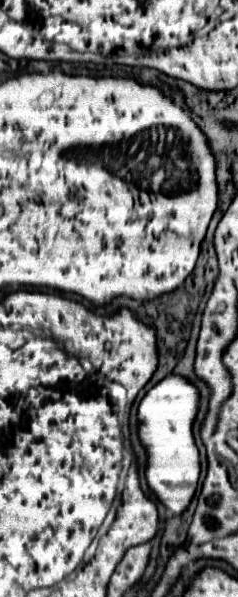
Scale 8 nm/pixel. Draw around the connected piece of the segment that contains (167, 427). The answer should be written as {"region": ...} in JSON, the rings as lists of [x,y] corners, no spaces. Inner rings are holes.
{"region":[[[171,374],[153,386],[139,404],[139,438],[147,446],[147,484],[173,514],[183,514],[195,496],[201,458],[193,436],[195,416],[199,412],[199,388],[187,378]]]}

